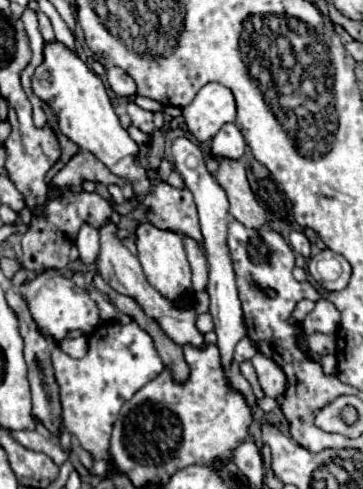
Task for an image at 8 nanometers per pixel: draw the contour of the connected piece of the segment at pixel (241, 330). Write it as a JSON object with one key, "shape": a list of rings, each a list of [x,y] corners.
{"shape":[[[179,137],[173,141],[173,159],[179,175],[185,181],[185,187],[193,193],[197,211],[199,211],[199,223],[201,223],[201,233],[203,233],[203,249],[207,255],[207,265],[209,265],[209,283],[207,283],[207,293],[209,293],[209,313],[215,323],[215,333],[217,333],[217,347],[221,351],[221,367],[223,371],[229,371],[231,361],[233,361],[233,349],[237,341],[241,341],[247,335],[245,321],[243,321],[243,311],[241,311],[241,301],[237,295],[237,285],[235,285],[235,273],[231,265],[231,255],[227,247],[227,197],[225,191],[217,185],[217,181],[209,175],[205,169],[203,155],[197,145],[193,145],[187,137]]]}

